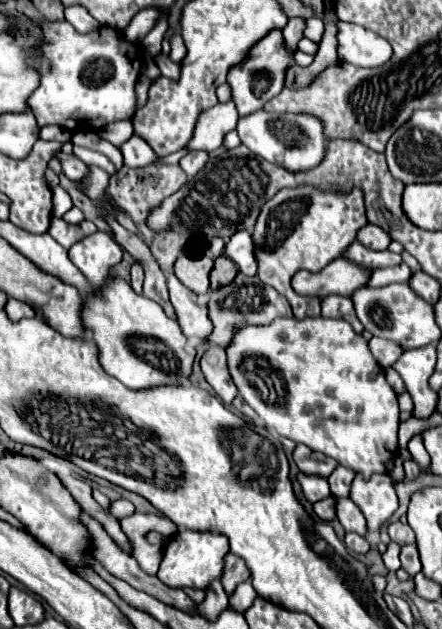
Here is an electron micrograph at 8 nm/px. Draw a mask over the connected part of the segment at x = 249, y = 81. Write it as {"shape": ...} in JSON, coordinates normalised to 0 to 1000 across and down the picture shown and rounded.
{"shape":[[[615,48],[593,64],[584,64],[584,70],[566,76],[566,89],[557,89],[548,102],[534,102],[516,114],[516,134],[525,137],[525,156],[538,169],[538,181],[557,184],[566,178],[593,175],[611,156],[629,153],[629,146],[638,146],[643,140],[643,121],[661,99],[665,99],[665,83],[647,83],[638,48]]]}

